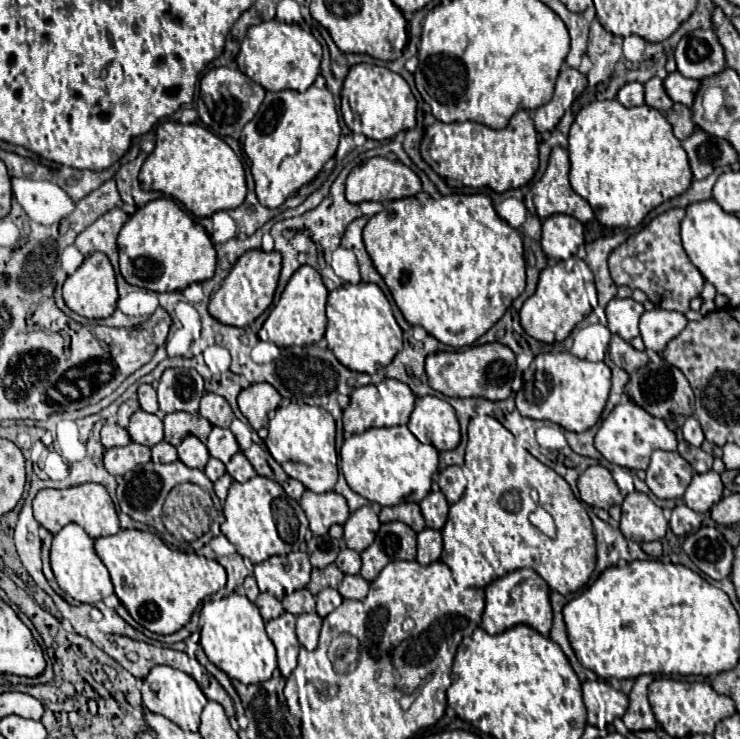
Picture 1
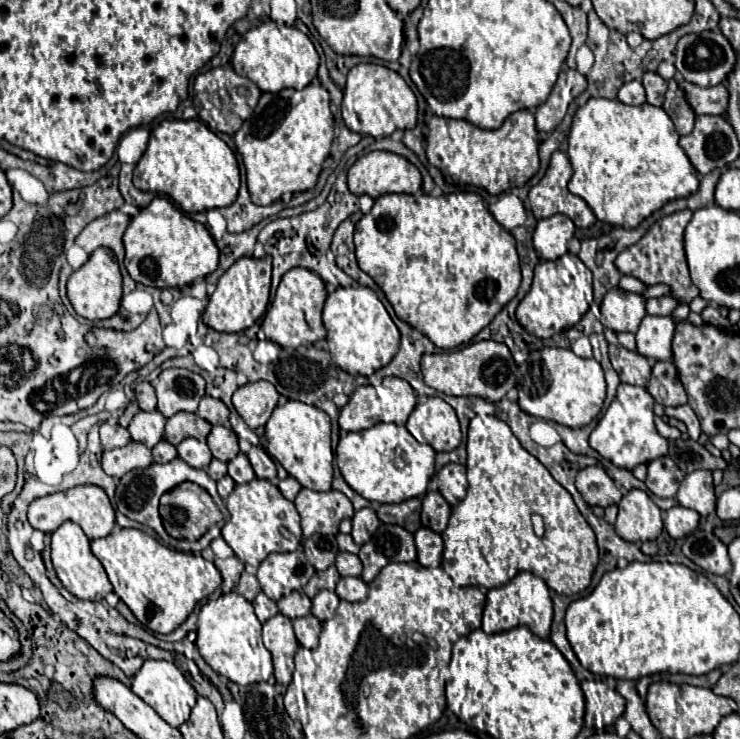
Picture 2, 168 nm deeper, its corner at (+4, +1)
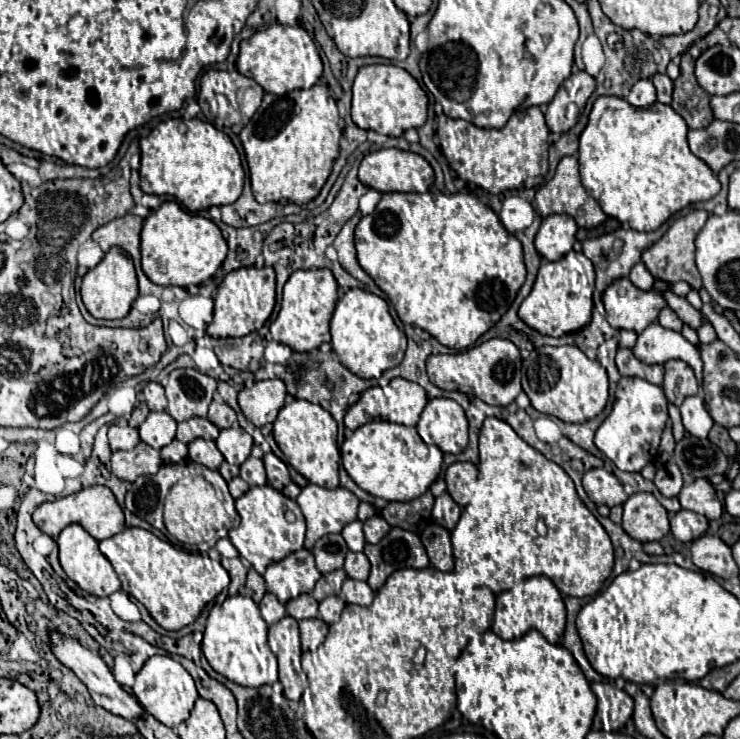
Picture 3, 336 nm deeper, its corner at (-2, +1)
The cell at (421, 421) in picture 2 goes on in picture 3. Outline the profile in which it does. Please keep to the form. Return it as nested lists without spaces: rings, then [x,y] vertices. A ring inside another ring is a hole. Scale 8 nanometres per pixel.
[[[430,399],[416,425],[420,437],[428,431],[434,445],[444,453],[460,453],[468,445],[468,421],[454,399]]]

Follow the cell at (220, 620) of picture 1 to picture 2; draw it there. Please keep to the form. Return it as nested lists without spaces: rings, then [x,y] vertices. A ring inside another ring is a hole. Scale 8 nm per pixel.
[[[238,593],[220,595],[214,601],[202,605],[197,621],[196,647],[204,661],[226,679],[238,685],[252,685],[260,681],[268,681],[272,675],[272,657],[270,651],[262,643],[262,623],[258,621],[254,607]]]

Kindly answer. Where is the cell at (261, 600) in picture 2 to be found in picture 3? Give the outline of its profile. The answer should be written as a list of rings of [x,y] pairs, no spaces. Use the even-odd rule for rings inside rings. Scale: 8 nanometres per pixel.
[[[272,593],[264,595],[264,599],[260,601],[260,611],[268,625],[274,625],[276,621],[280,621],[286,615],[286,607]]]

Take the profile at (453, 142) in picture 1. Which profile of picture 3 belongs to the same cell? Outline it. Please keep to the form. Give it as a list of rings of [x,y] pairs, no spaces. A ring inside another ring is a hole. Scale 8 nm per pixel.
[[[540,107],[518,109],[502,129],[480,129],[464,119],[438,119],[440,151],[456,175],[476,183],[492,195],[512,189],[530,189],[544,183],[548,173],[548,127]]]

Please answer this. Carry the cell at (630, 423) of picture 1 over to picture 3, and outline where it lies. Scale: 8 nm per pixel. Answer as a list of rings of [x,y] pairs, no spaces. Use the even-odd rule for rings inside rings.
[[[622,377],[616,389],[612,413],[598,427],[594,443],[620,471],[640,471],[656,457],[666,419],[668,401],[664,397],[662,387],[652,385],[640,377]]]

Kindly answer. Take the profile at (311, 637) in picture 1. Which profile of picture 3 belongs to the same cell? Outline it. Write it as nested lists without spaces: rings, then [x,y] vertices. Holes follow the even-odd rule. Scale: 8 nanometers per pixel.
[[[306,619],[299,621],[300,639],[302,639],[302,651],[306,649],[318,649],[324,641],[324,635],[328,633],[328,625],[322,619]]]

